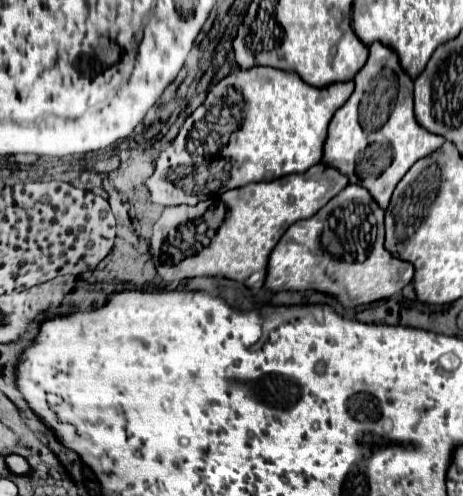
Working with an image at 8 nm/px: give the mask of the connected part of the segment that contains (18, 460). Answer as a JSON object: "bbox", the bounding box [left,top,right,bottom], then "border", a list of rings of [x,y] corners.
{"bbox":[5,454,31,476],"border":[[[9,454],[9,456],[5,456],[5,464],[17,476],[29,476],[31,474],[31,466],[29,466],[29,462],[23,456]]]}

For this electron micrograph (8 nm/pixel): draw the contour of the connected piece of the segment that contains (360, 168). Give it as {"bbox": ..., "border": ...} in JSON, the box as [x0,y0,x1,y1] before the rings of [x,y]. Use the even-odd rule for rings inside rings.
{"bbox":[323,42,445,208],"border":[[[373,42],[369,46],[367,64],[355,76],[355,92],[351,94],[347,104],[343,104],[335,112],[335,116],[329,124],[329,136],[327,136],[327,144],[323,150],[323,162],[337,168],[339,172],[345,172],[349,176],[349,182],[361,184],[363,188],[367,188],[371,192],[371,196],[375,196],[375,200],[381,204],[381,208],[387,208],[391,194],[393,194],[393,188],[397,186],[397,180],[401,180],[401,176],[405,176],[407,170],[421,156],[429,156],[429,152],[435,152],[437,148],[441,148],[443,142],[445,142],[443,136],[433,134],[433,132],[425,130],[421,124],[417,124],[417,118],[413,112],[413,80],[401,68],[399,56],[395,54],[395,50],[391,50],[389,46],[385,46],[381,42]],[[383,68],[393,70],[393,74],[397,76],[399,94],[395,98],[393,112],[389,114],[389,120],[387,120],[389,124],[383,126],[381,130],[377,130],[377,162],[373,162],[373,160],[365,162],[363,152],[369,148],[375,148],[375,146],[373,146],[373,134],[367,134],[359,122],[359,102],[361,102],[361,96],[365,94],[371,78],[377,76]]]}

